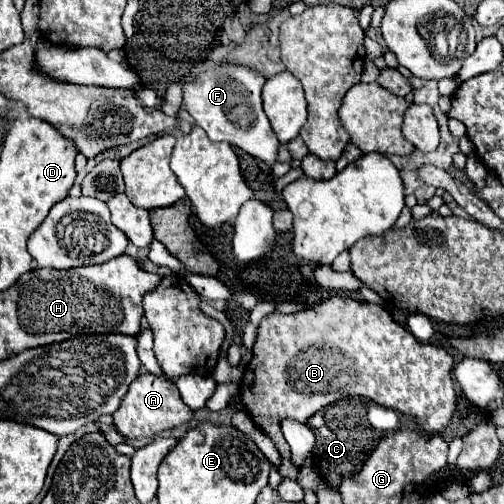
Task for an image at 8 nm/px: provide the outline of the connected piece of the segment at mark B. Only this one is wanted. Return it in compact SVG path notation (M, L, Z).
M330 297L314 309L280 315L270 313L258 325L258 337L254 343L254 357L248 365L243 381L240 381L240 399L246 407L252 421L270 437L280 453L280 475L284 479L298 479L300 467L290 459L290 445L286 443L280 425L284 419L296 419L306 423L314 413L318 413L324 405L334 403L344 397L368 397L378 405L392 407L400 413L408 413L418 419L418 425L436 433L450 423L450 417L456 409L456 393L452 383L452 367L454 359L444 347L436 347L430 343L420 343L404 327L400 327L382 307L360 303L350 297Z

